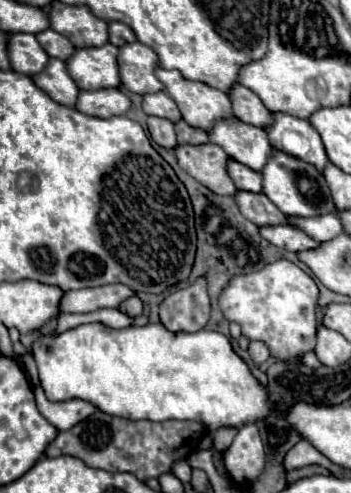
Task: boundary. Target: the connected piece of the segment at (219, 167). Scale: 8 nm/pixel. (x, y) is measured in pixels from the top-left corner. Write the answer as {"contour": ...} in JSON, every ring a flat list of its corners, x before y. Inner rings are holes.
{"contour":[[178,144,174,156,182,170,204,184,214,194,232,196,236,192,234,182,226,172,226,152,216,144]]}

